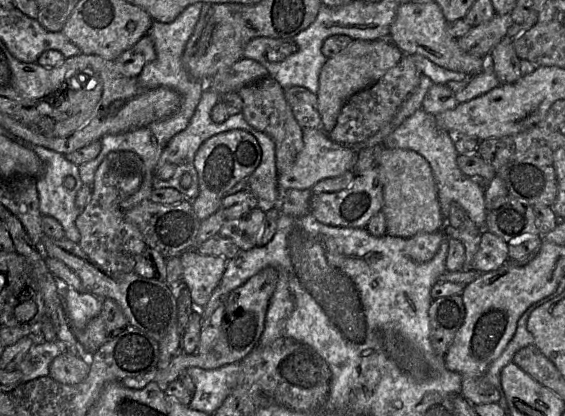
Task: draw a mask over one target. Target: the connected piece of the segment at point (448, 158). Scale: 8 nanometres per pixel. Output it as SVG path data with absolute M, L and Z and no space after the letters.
M421 108L388 135L383 140L383 144L385 148L389 149L412 150L427 160L436 182L438 200L445 224L449 215L450 203L457 202L476 227L483 231L485 230L486 210L491 209L491 203L495 199L508 195L508 190L505 182L498 176L495 176L484 187L477 179L464 175L457 165L459 154L455 148L455 138L454 135L439 129L435 116Z

